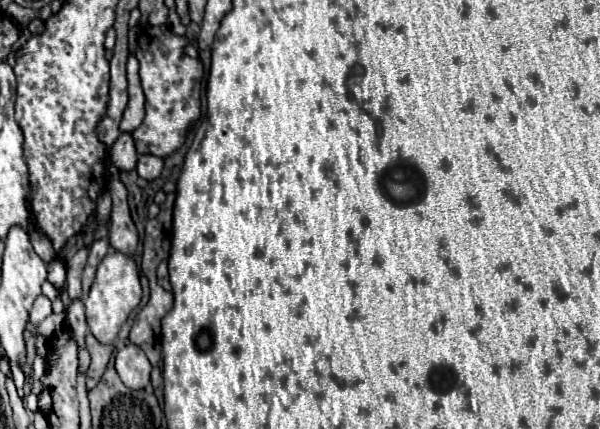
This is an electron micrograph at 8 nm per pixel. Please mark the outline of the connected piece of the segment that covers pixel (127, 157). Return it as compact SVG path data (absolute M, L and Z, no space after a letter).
M122 133L110 149L110 159L120 171L130 171L136 167L136 149L130 133Z

